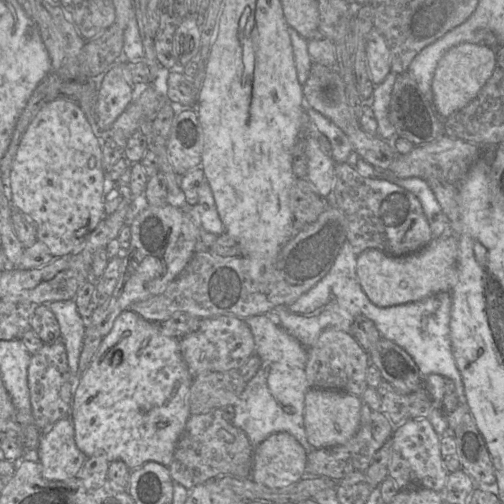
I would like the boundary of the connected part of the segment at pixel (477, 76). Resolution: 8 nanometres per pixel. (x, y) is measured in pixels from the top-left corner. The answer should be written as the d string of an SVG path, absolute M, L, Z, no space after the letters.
M471 43L449 49L439 60L432 80L433 104L439 116L447 119L468 105L479 94L496 67L496 49Z

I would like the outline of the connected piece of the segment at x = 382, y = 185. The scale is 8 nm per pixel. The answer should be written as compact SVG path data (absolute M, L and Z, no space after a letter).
M336 163L334 177L331 194L324 199L331 199L330 204L334 204L345 215L347 220L346 240L357 256L367 249L378 249L391 256L404 256L419 251L432 240L431 229L421 203L413 193L387 178L364 177L348 163Z

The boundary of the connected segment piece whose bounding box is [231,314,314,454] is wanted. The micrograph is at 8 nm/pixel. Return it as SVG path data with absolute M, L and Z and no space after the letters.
M270 314L256 315L244 319L251 329L255 341L255 355L261 359L261 365L255 376L246 383L240 398L234 405L235 416L231 424L241 429L249 443L255 449L262 441L277 432L287 432L294 436L306 452L311 452L304 428L304 400L310 389L305 374L308 349L287 332Z

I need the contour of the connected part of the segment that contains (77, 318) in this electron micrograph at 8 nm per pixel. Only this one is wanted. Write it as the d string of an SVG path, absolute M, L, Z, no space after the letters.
M74 300L55 301L45 305L49 307L59 323L70 373L74 379L77 379L79 377L79 360L85 336L86 320L80 316Z

